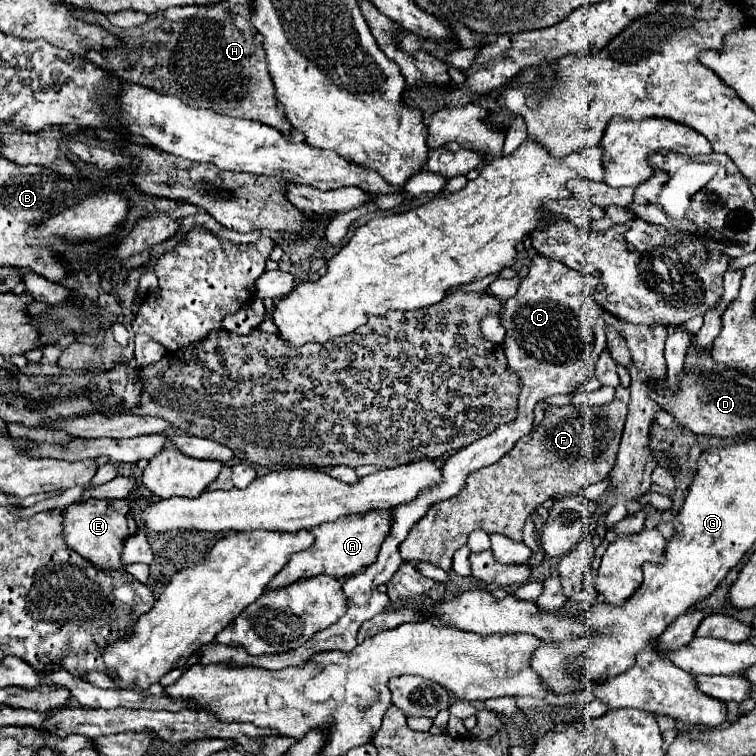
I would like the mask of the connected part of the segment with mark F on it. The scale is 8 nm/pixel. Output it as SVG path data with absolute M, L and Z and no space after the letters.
M616 387L616 399L602 407L550 407L542 423L518 439L514 449L498 463L470 473L466 487L458 495L430 507L400 545L402 559L426 561L450 571L454 551L466 545L468 533L474 529L486 533L498 531L514 541L522 541L522 529L532 509L540 507L546 499L570 495L602 481L614 467L628 413L628 399L630 391Z

